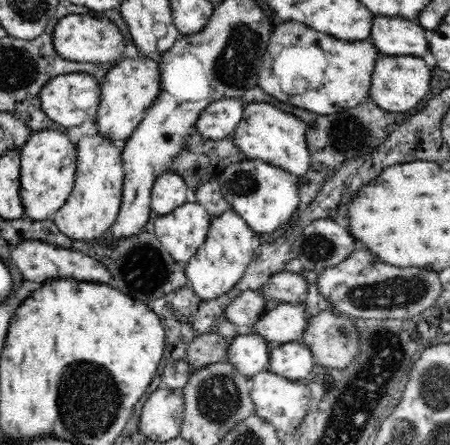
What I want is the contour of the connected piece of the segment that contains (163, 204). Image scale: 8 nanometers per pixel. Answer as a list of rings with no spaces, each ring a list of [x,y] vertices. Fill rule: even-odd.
[[[159,173],[151,189],[151,211],[158,216],[171,213],[191,199],[186,181],[177,173]]]

